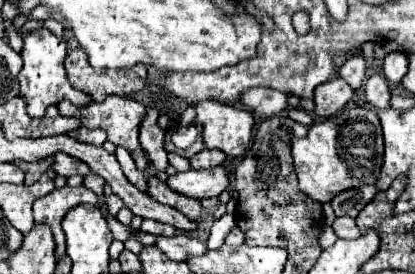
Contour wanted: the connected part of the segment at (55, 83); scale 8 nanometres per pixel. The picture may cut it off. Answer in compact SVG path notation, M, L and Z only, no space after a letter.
M44 28L34 30L32 34L26 36L24 48L20 52L22 58L24 58L24 66L22 66L20 74L18 74L18 82L20 82L20 96L28 104L28 114L32 118L42 118L46 108L50 104L58 104L60 100L70 100L78 108L84 108L84 106L88 106L92 102L90 96L76 90L74 86L70 86L70 82L66 78L66 72L64 72L66 52L68 52L66 42L56 38L52 32L44 30Z

